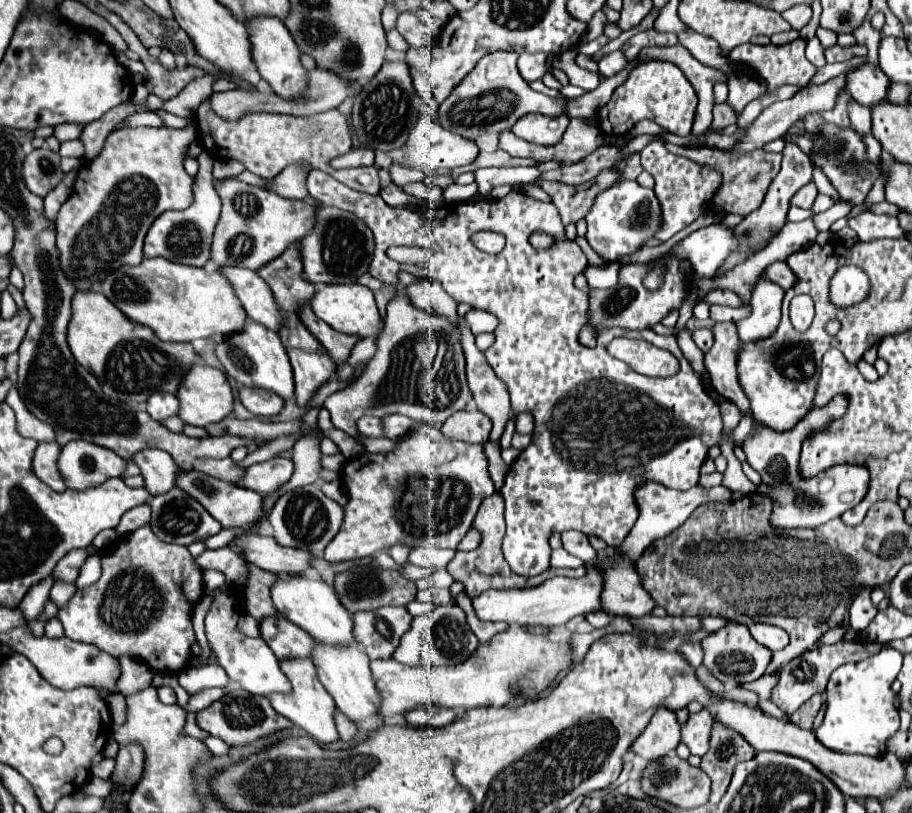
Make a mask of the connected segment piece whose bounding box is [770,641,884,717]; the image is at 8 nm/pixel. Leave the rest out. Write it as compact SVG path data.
M838 641L834 645L822 645L818 647L816 651L808 651L796 659L792 659L790 663L784 665L782 673L780 673L780 679L776 683L776 687L772 689L770 693L770 701L776 703L788 717L802 705L806 703L814 693L818 691L824 691L826 689L826 683L832 675L834 669L838 669L840 665L848 663L848 661L858 661L862 655L874 655L882 649L884 645L882 643L862 643L862 641L856 641L856 643L846 643L846 641Z

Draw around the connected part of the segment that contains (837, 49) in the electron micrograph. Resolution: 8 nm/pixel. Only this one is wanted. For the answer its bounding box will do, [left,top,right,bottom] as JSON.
[826,45,866,63]

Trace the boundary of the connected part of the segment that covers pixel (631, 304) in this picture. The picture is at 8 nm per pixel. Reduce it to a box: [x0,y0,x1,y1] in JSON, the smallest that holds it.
[590,261,690,329]

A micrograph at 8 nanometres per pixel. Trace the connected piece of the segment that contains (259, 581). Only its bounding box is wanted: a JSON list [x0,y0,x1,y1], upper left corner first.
[240,563,278,621]

